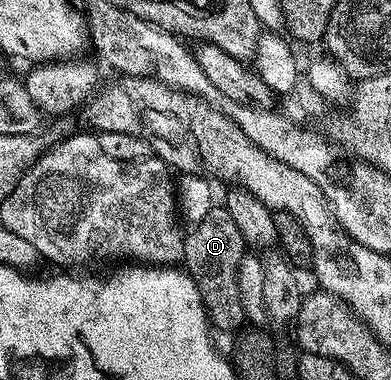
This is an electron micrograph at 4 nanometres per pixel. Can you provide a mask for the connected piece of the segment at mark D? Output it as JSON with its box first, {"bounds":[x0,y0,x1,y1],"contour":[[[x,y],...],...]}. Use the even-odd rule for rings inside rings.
{"bounds":[182,205,248,334],"contour":[[[224,205],[211,207],[207,217],[193,224],[182,242],[182,263],[204,301],[211,326],[218,332],[235,334],[246,323],[238,287],[238,269],[248,251],[248,241]]]}

